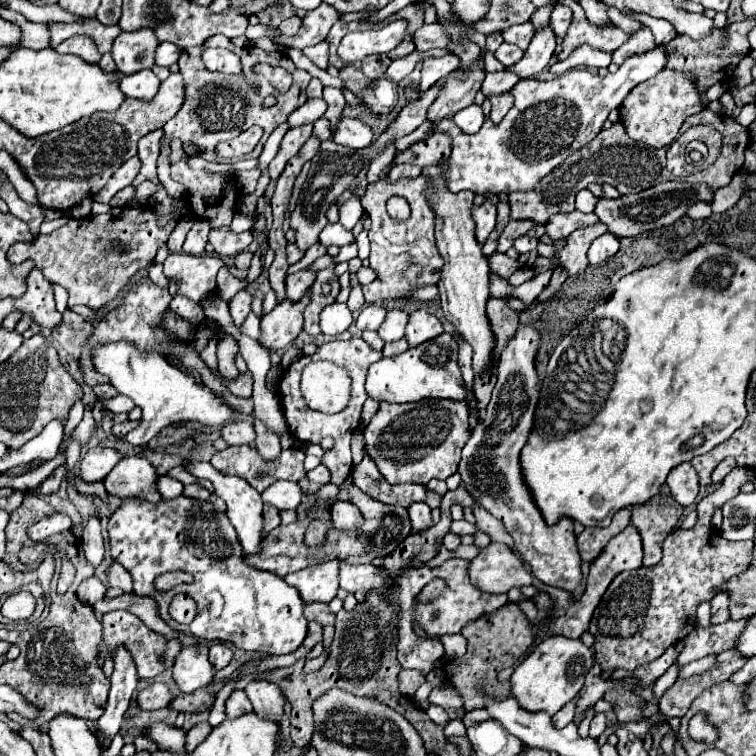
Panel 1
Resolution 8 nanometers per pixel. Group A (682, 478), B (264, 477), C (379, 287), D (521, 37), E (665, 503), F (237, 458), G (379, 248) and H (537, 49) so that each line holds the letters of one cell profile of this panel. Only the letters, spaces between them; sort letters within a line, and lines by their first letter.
A
B F
C G
D
E
H

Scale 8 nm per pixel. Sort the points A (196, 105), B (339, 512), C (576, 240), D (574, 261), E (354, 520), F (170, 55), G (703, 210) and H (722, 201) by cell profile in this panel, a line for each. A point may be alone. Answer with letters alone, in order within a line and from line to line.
A
B E
C D
F
G
H

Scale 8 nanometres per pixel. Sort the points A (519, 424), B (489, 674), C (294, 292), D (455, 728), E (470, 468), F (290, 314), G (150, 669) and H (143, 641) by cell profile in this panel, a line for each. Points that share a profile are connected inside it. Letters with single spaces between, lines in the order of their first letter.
A E
B
C
D
F
G H

